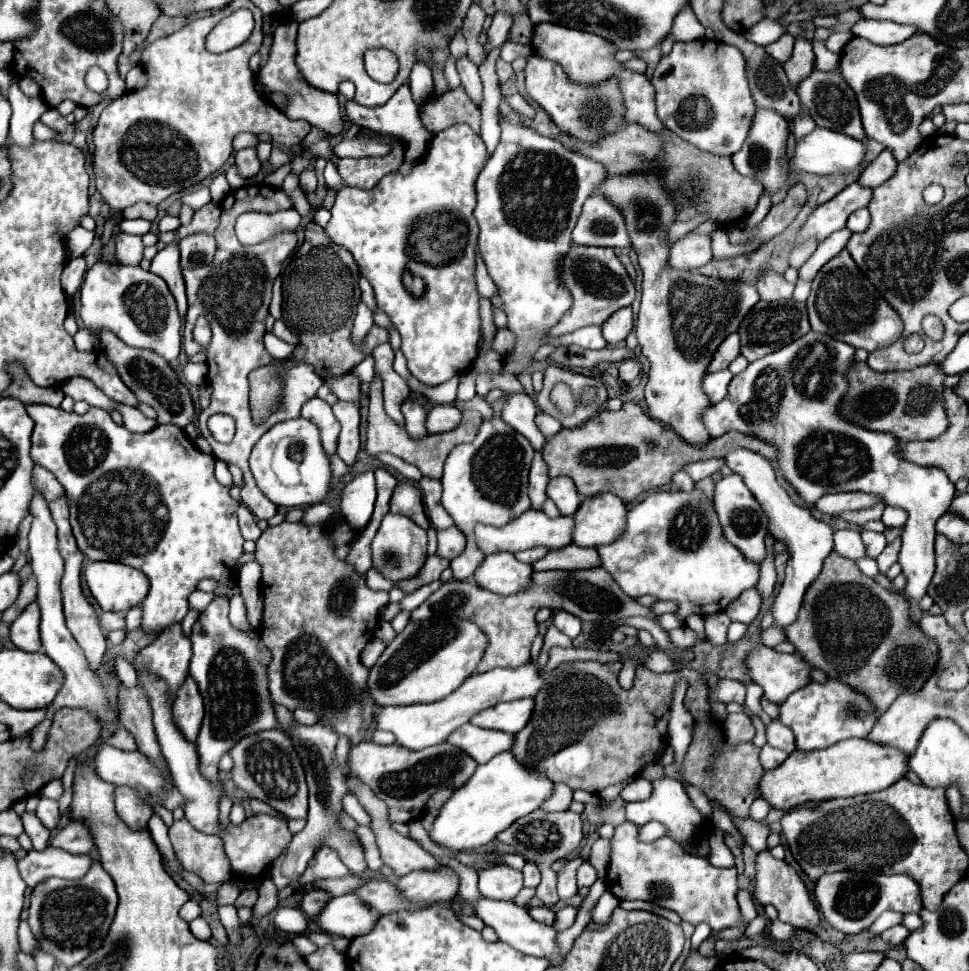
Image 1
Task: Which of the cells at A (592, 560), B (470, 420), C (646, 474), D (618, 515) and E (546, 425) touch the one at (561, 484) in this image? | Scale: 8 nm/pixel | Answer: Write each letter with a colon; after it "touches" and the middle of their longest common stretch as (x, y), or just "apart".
A: apart
B: apart
C: touches (572, 480)
D: touches (577, 506)
E: apart

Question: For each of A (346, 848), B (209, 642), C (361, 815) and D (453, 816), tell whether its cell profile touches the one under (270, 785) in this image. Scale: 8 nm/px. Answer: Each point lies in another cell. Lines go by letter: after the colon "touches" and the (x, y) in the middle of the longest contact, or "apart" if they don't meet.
A: touches (302, 768)
B: touches (251, 734)
C: apart
D: apart

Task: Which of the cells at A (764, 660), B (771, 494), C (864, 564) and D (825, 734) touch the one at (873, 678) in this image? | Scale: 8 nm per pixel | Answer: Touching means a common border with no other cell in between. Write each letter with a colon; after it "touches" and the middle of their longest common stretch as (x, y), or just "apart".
A: touches (804, 659)
B: touches (808, 588)
C: touches (862, 571)
D: touches (857, 691)

